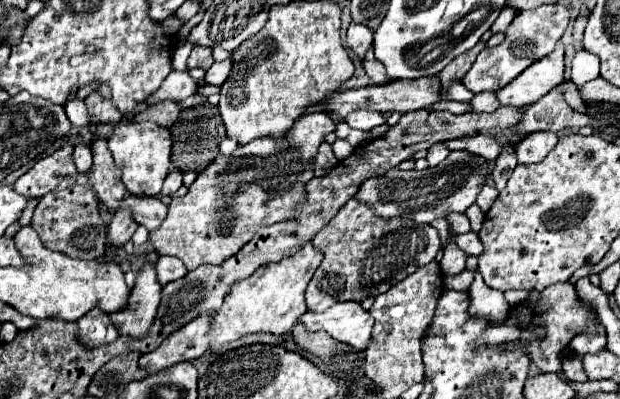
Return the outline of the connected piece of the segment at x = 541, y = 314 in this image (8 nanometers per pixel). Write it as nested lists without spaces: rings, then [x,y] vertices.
[[[555,283],[551,287],[547,287],[545,291],[533,291],[531,297],[513,307],[507,319],[507,325],[513,327],[529,327],[529,325],[547,325],[547,337],[543,341],[527,341],[527,353],[531,357],[531,361],[543,371],[543,373],[557,373],[561,375],[561,351],[569,345],[569,341],[583,333],[595,331],[595,325],[591,323],[589,315],[593,313],[591,307],[587,305],[579,305],[577,295],[575,295],[575,287],[569,283]]]

